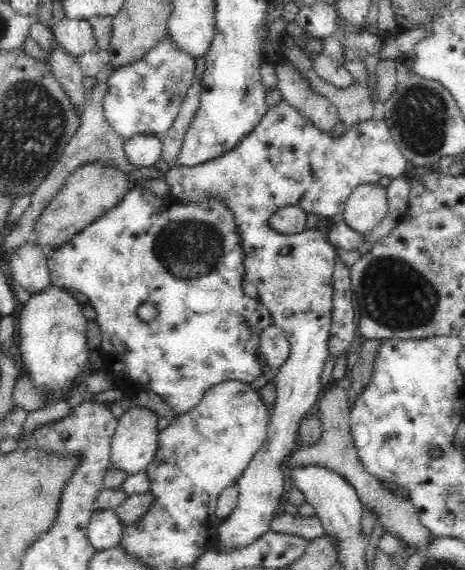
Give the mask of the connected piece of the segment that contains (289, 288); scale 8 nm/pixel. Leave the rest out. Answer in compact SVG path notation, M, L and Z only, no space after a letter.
M283 100L276 108L269 109L264 118L258 122L252 132L248 133L236 146L232 147L232 150L212 158L212 160L197 164L196 166L182 166L178 165L177 167L169 169L165 174L165 180L170 185L171 194L180 201L185 202L186 204L200 204L201 200L204 198L209 198L209 200L219 200L234 217L234 223L236 224L236 229L238 230L238 235L240 236L240 247L244 252L244 268L245 268L245 277L247 281L250 281L255 288L258 290L258 300L263 303L263 306L266 310L272 313L273 324L284 329L284 333L290 341L290 355L288 361L280 366L276 370L276 376L274 379L276 394L275 394L275 405L270 411L270 416L267 422L267 435L264 441L264 444L260 447L260 450L255 453L254 458L250 461L250 464L244 470L242 477L239 478L237 482L237 487L239 490L239 498L237 501L236 508L232 511L232 514L221 523L217 532L217 538L215 539L213 550L217 550L219 553L226 553L226 550L231 550L234 552L236 550L242 550L250 544L254 544L260 536L264 536L266 532L270 531L270 524L272 520L278 515L276 510L278 510L281 505L282 497L284 496L284 486L286 486L286 478L284 477L284 464L286 460L296 450L296 436L298 436L298 428L300 428L300 422L308 416L311 408L314 408L316 400L318 400L318 394L322 391L320 387L320 374L323 367L325 366L325 361L328 358L328 346L326 346L326 341L328 338L328 333L330 330L330 317L331 317L331 308L332 308L332 273L338 256L334 253L335 248L328 243L327 238L322 236L318 232L312 234L308 233L299 233L294 235L282 235L278 234L270 227L268 227L268 218L274 214L279 208L284 208L284 206L297 206L300 210L303 210L306 215L309 213L316 216L321 215L323 217L334 217L337 214L343 213L344 204L350 193L358 186L362 184L374 184L382 176L388 176L390 179L395 179L400 176L402 170L406 166L406 159L404 155L400 152L396 141L390 136L387 124L385 119L382 120L372 120L371 118L365 120L364 122L359 122L357 125L354 125L347 129L345 133L341 136L333 137L331 133L320 132L315 126L312 126L311 120L304 118L297 110L294 110L291 106L285 103Z

